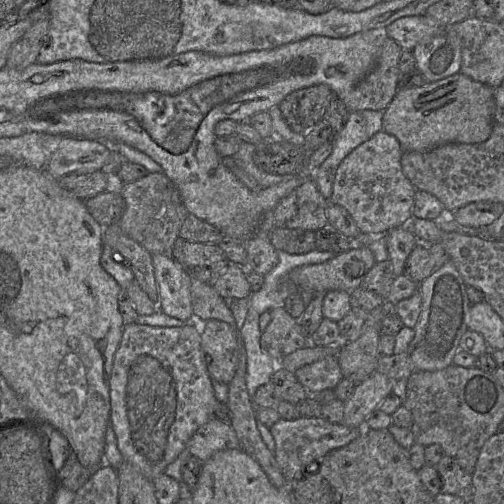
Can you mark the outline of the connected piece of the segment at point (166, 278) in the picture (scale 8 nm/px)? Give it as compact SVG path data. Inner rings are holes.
M152 255L155 278L161 295L161 310L182 321L194 319L190 274L170 255Z

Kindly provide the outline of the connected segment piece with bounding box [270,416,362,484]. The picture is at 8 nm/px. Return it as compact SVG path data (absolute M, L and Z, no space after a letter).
M299 417L293 420L280 418L270 427L275 440L273 452L287 483L295 482L305 476L307 466L323 458L329 451L343 447L362 433L360 427L349 427L341 423L331 423L321 417Z

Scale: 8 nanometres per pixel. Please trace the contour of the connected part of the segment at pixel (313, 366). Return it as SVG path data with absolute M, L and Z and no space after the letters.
M328 356L306 364L298 368L294 374L309 393L334 389L344 377L336 356Z

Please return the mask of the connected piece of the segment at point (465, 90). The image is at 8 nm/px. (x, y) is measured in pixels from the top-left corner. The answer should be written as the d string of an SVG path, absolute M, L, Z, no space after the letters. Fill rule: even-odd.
M459 72L423 87L399 88L383 111L383 131L394 136L404 151L427 152L448 143L477 144L492 132L494 88Z

